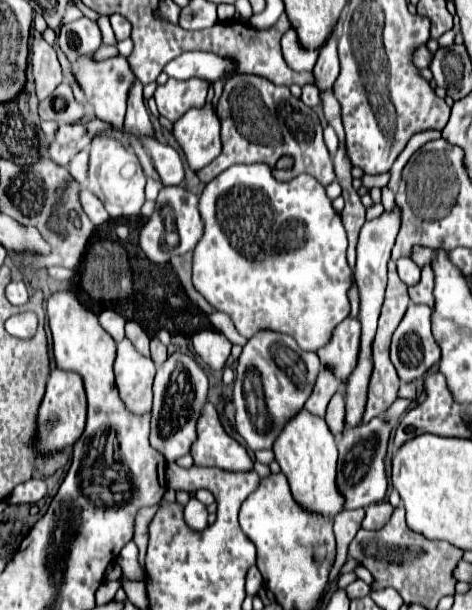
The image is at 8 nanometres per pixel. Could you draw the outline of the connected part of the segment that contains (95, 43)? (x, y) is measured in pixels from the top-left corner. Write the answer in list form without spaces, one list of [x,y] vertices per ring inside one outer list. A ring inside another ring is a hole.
[[[82,17],[80,21],[66,23],[60,29],[58,45],[68,57],[70,63],[76,63],[80,57],[94,53],[102,45],[102,35],[100,27],[96,21]]]

